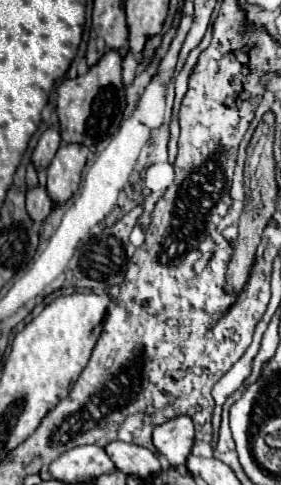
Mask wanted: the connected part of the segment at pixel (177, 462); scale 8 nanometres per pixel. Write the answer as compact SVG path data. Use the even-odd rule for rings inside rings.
M179 415L153 431L153 445L169 461L171 467L185 465L193 447L193 421Z

